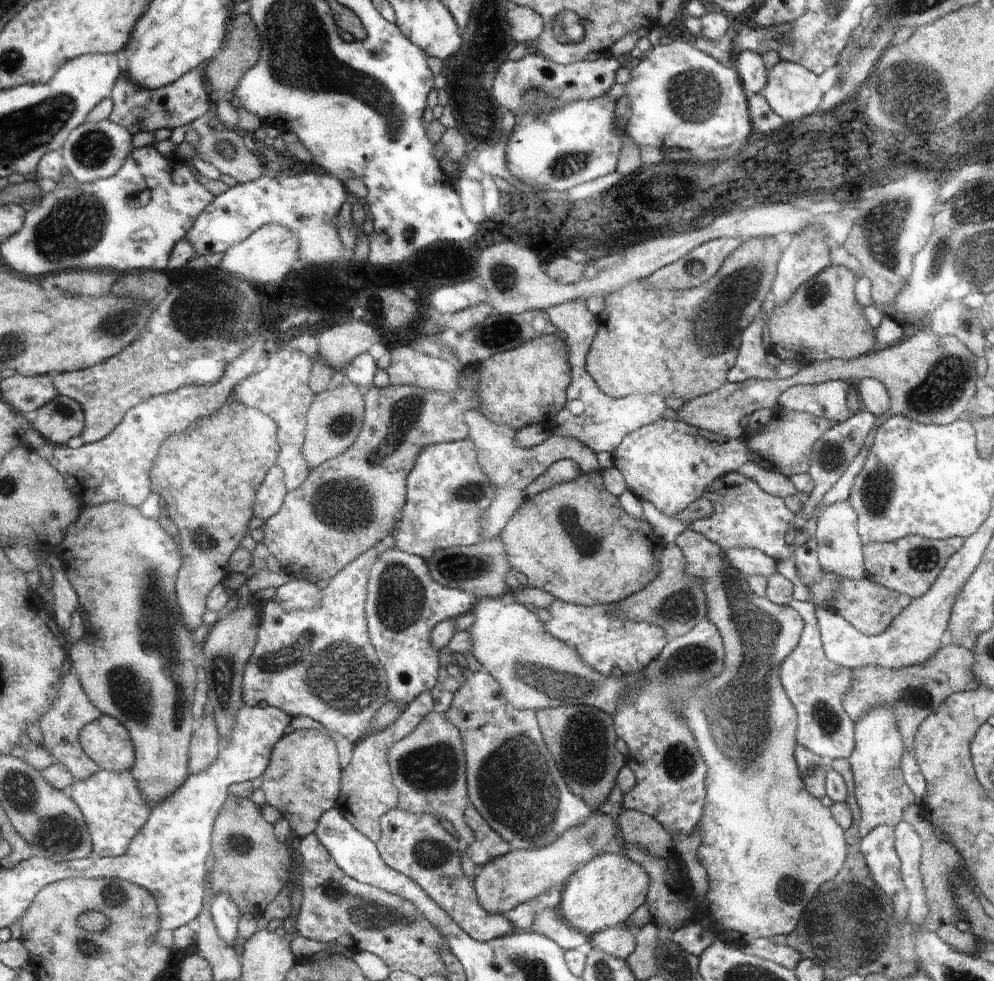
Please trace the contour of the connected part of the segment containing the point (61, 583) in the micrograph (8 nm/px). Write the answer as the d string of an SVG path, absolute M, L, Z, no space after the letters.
M63 568L58 570L58 575L54 578L53 592L55 594L55 616L60 623L62 630L66 633L72 628L72 618L74 612L81 610L81 597L78 594L69 573Z

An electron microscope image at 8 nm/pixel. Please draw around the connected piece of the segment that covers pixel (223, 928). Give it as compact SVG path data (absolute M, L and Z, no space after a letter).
M219 894L218 898L212 904L212 914L218 926L220 936L234 946L239 938L238 922L240 921L241 913L238 910L236 900L230 894Z

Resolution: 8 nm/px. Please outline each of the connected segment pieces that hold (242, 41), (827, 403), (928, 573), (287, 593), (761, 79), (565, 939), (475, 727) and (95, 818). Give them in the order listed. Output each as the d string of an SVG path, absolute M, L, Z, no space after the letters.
M248 13L235 17L230 28L224 52L204 68L206 81L213 90L237 91L240 78L256 66L260 56L257 26Z
M842 380L815 385L794 385L780 394L776 405L841 423L851 417L846 404L848 388L850 386Z
M910 535L887 543L870 542L862 548L866 577L890 590L916 599L928 592L948 558L962 548L964 541L960 537L936 540Z
M289 577L280 588L277 588L273 598L284 610L310 610L322 604L322 590L316 583Z
M749 50L741 51L734 61L734 66L741 76L746 96L760 94L767 83L767 70L761 55Z
M555 908L540 910L540 914L534 918L534 924L528 930L553 940L556 944L561 945L564 951L580 950L580 946L586 944L586 935L566 923L560 915L559 909Z
M482 668L465 678L452 700L450 710L445 714L462 732L462 740L465 741L470 804L485 817L486 824L509 841L514 849L530 850L548 846L565 835L568 828L580 826L589 819L592 810L564 784L554 758L542 740L544 734L538 730L536 712L514 708L502 696L501 686L488 671Z
M98 772L90 780L78 780L70 790L88 820L94 848L100 856L124 856L130 850L132 840L144 830L152 816L152 808L144 800L132 772Z

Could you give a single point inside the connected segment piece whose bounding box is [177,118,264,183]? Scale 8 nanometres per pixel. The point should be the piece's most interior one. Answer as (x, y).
(225, 149)

